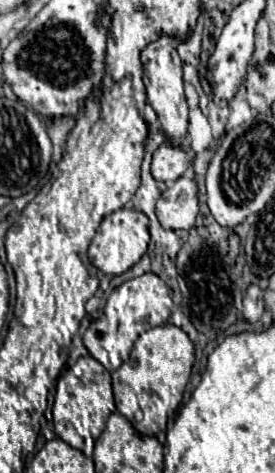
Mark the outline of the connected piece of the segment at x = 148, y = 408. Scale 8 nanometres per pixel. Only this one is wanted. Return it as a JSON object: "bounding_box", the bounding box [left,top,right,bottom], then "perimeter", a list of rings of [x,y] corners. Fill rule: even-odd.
{"bounding_box":[113,325,193,435],"perimeter":[[[159,325],[139,335],[131,357],[113,373],[113,395],[121,415],[125,415],[133,427],[143,435],[157,435],[165,431],[169,415],[177,411],[185,385],[190,379],[193,361],[193,343],[187,333],[175,325]],[[135,411],[143,411],[143,421],[135,421]]]}

